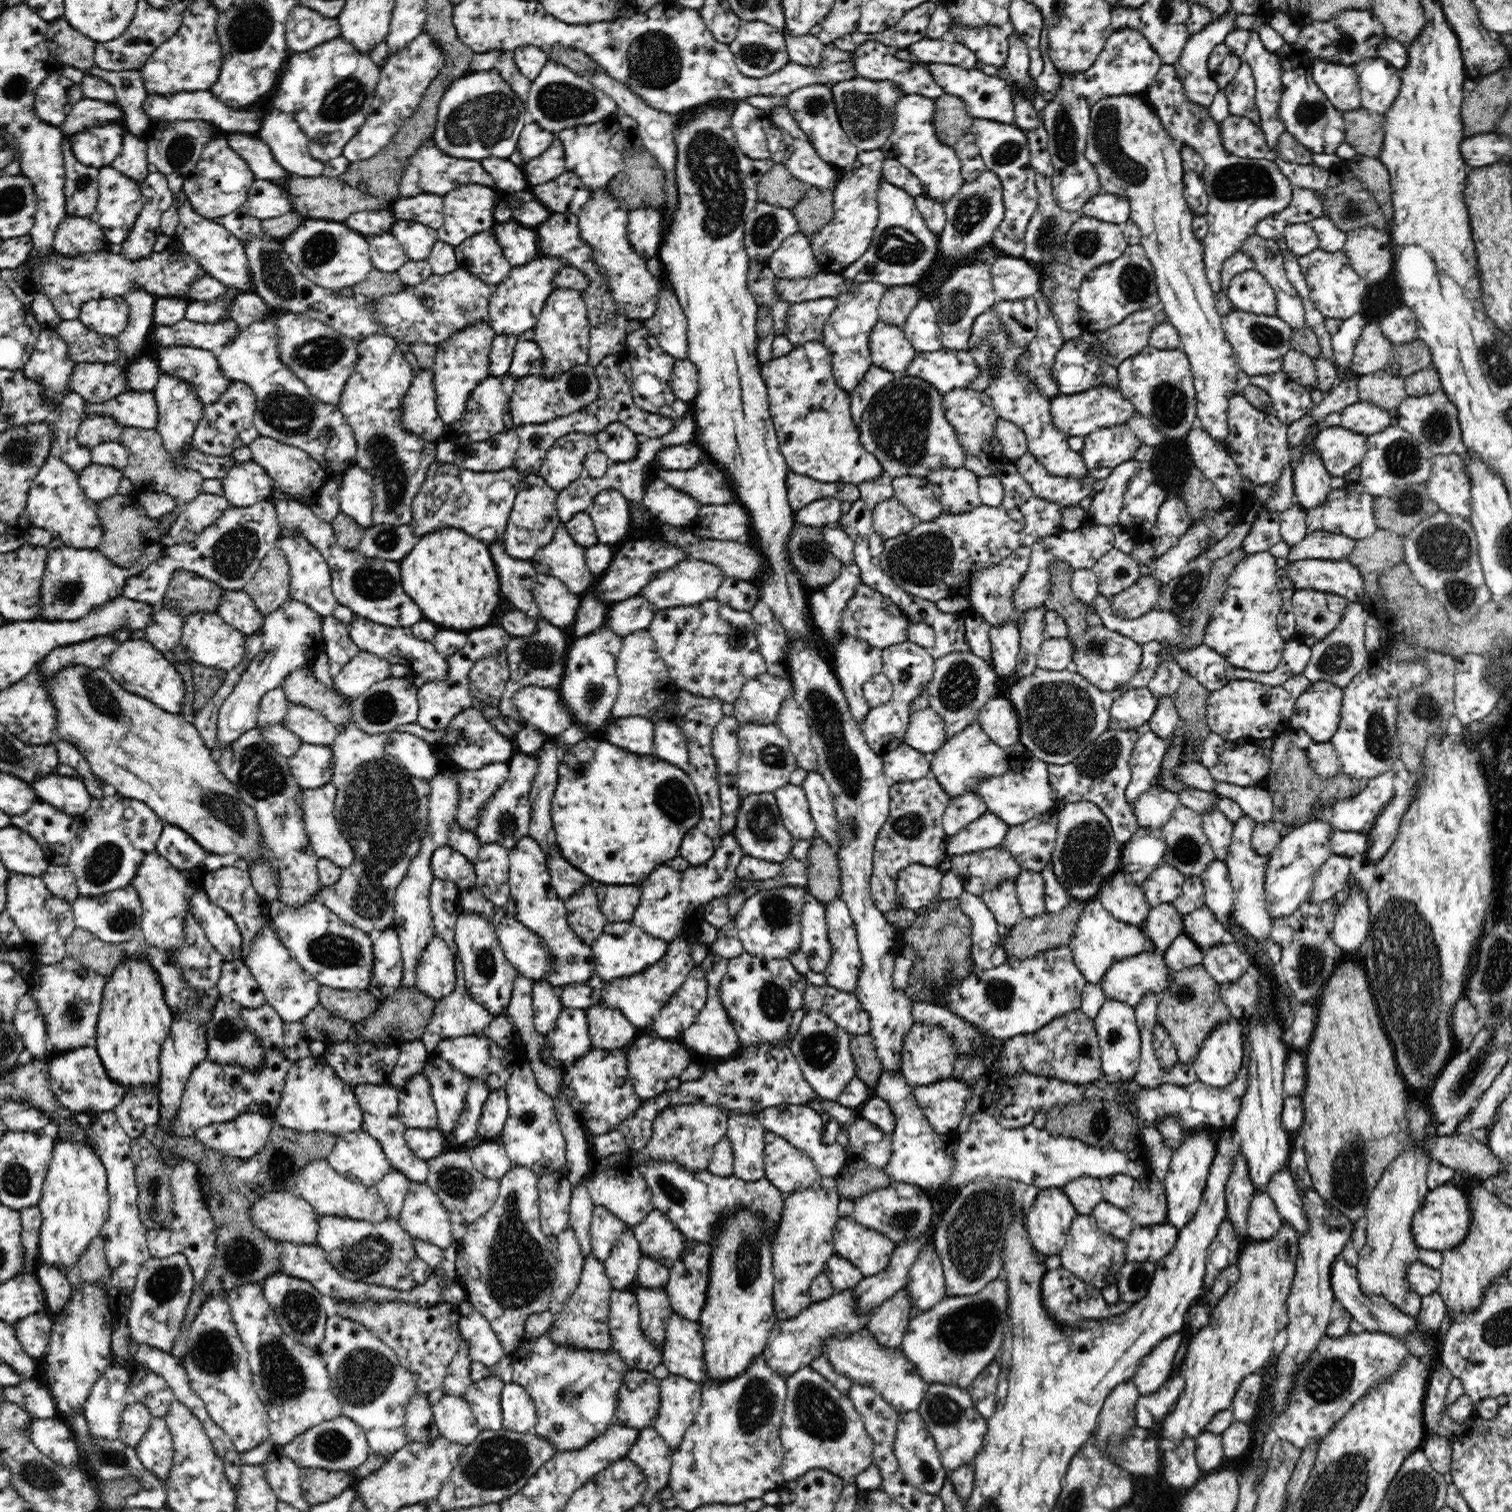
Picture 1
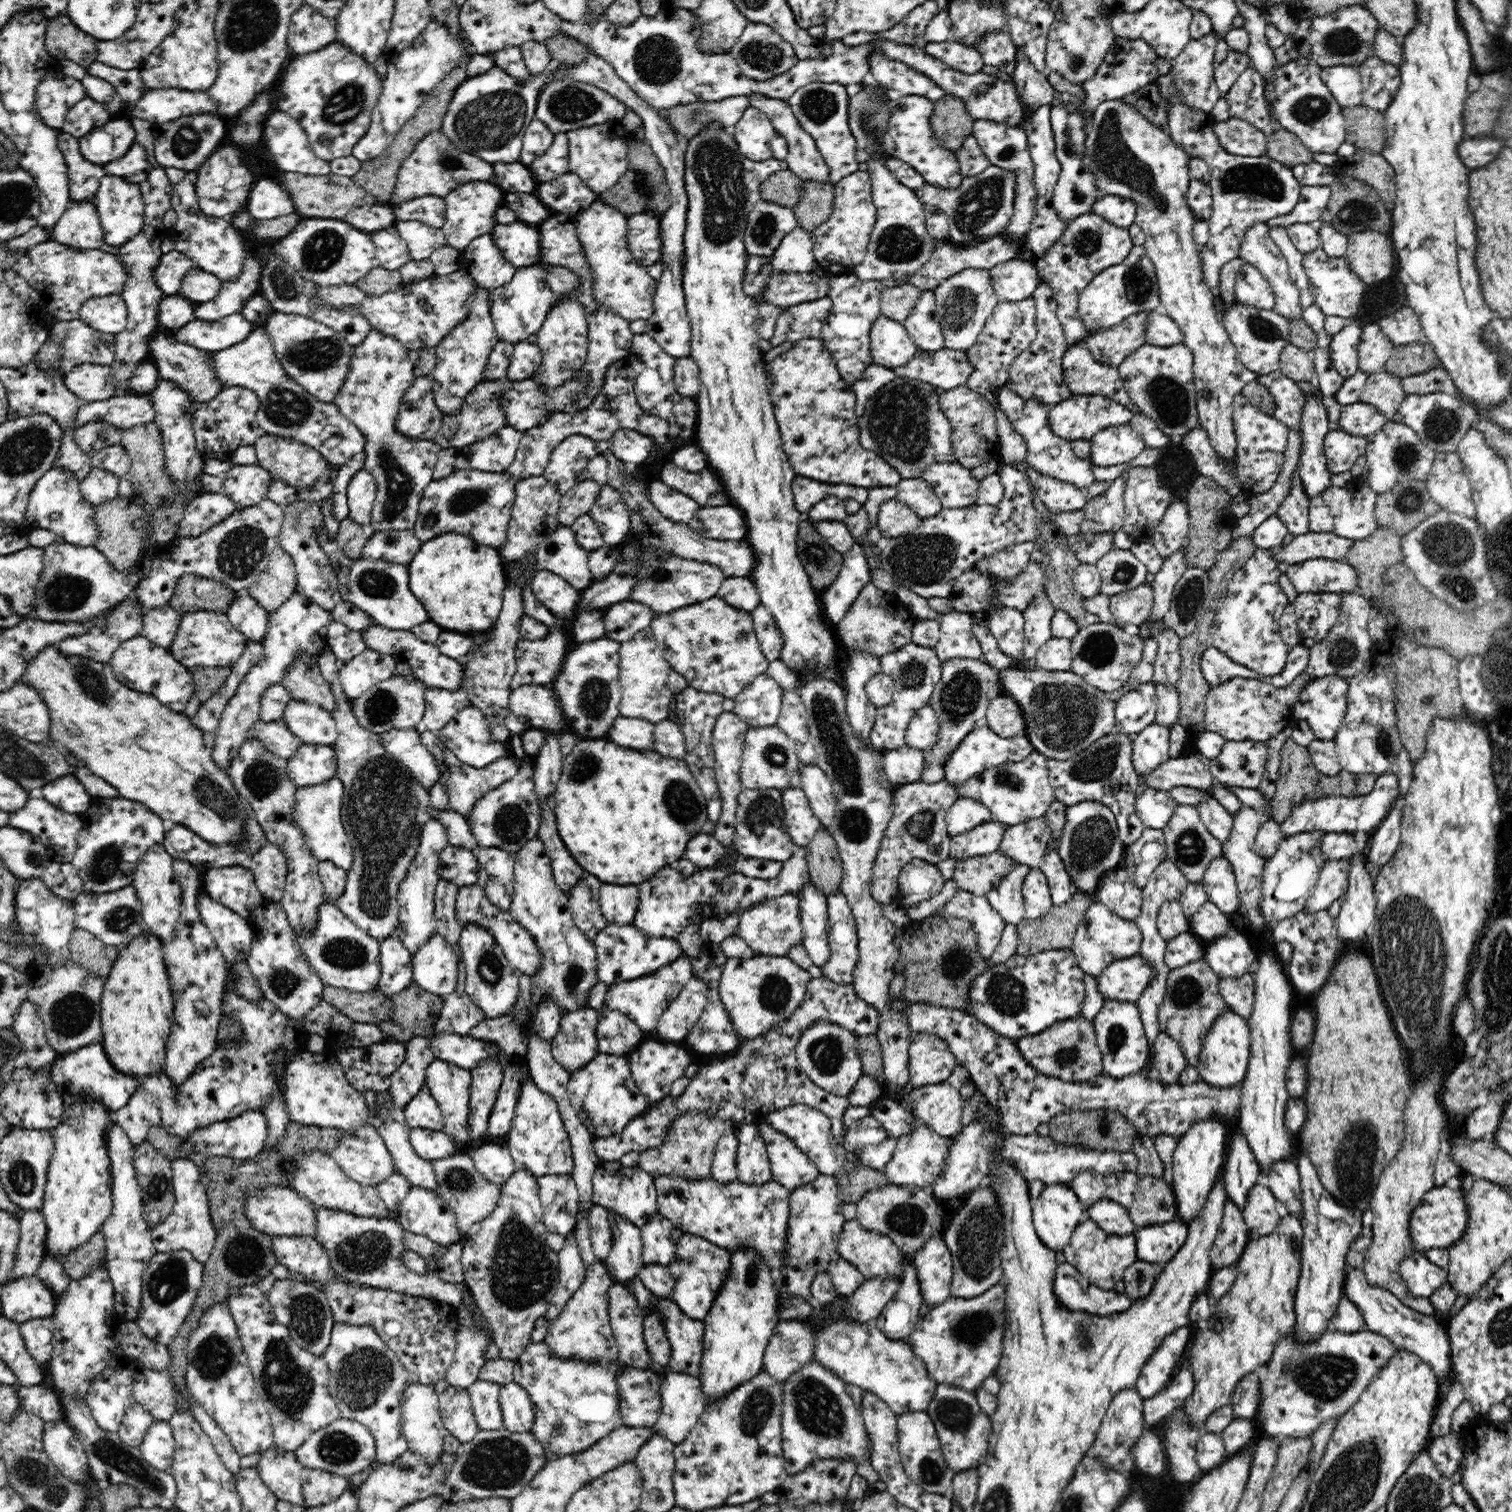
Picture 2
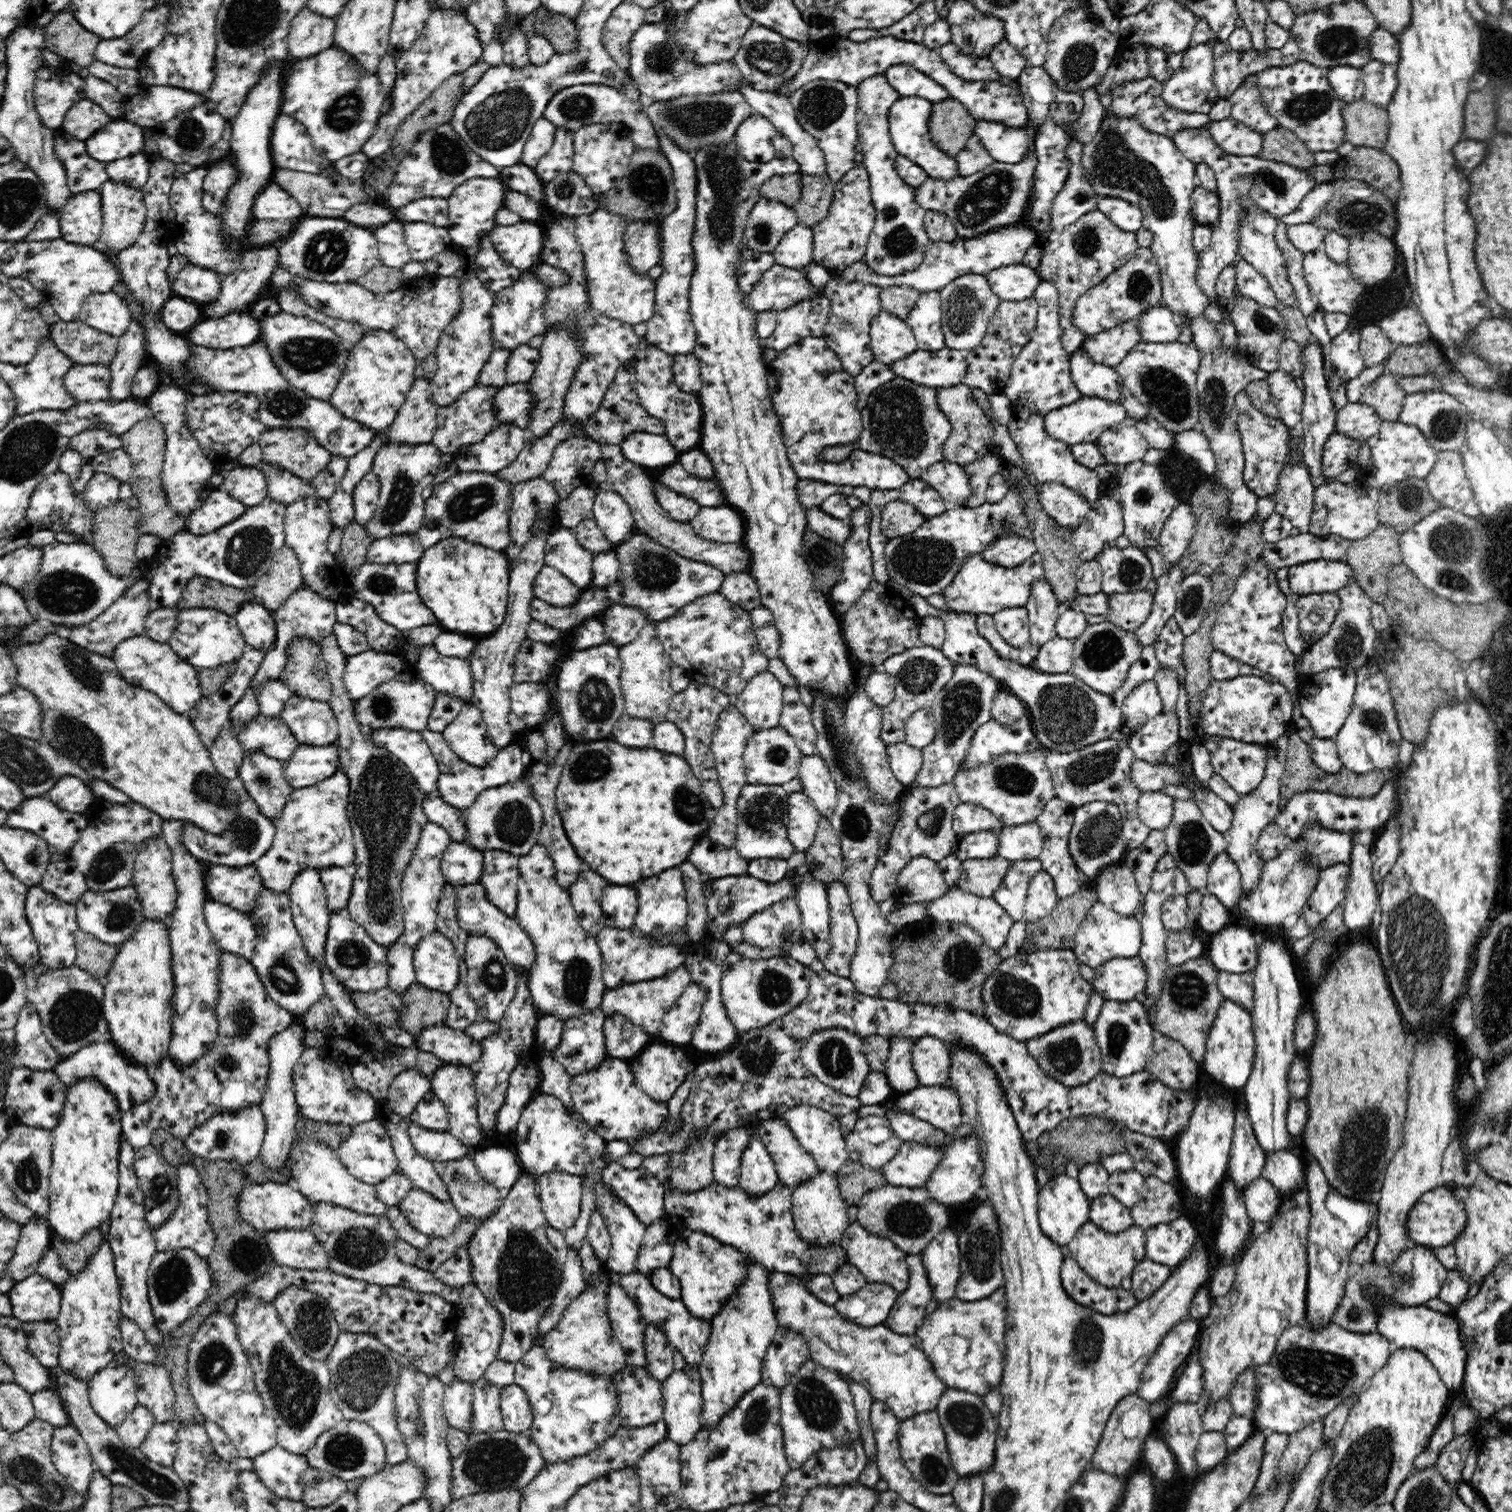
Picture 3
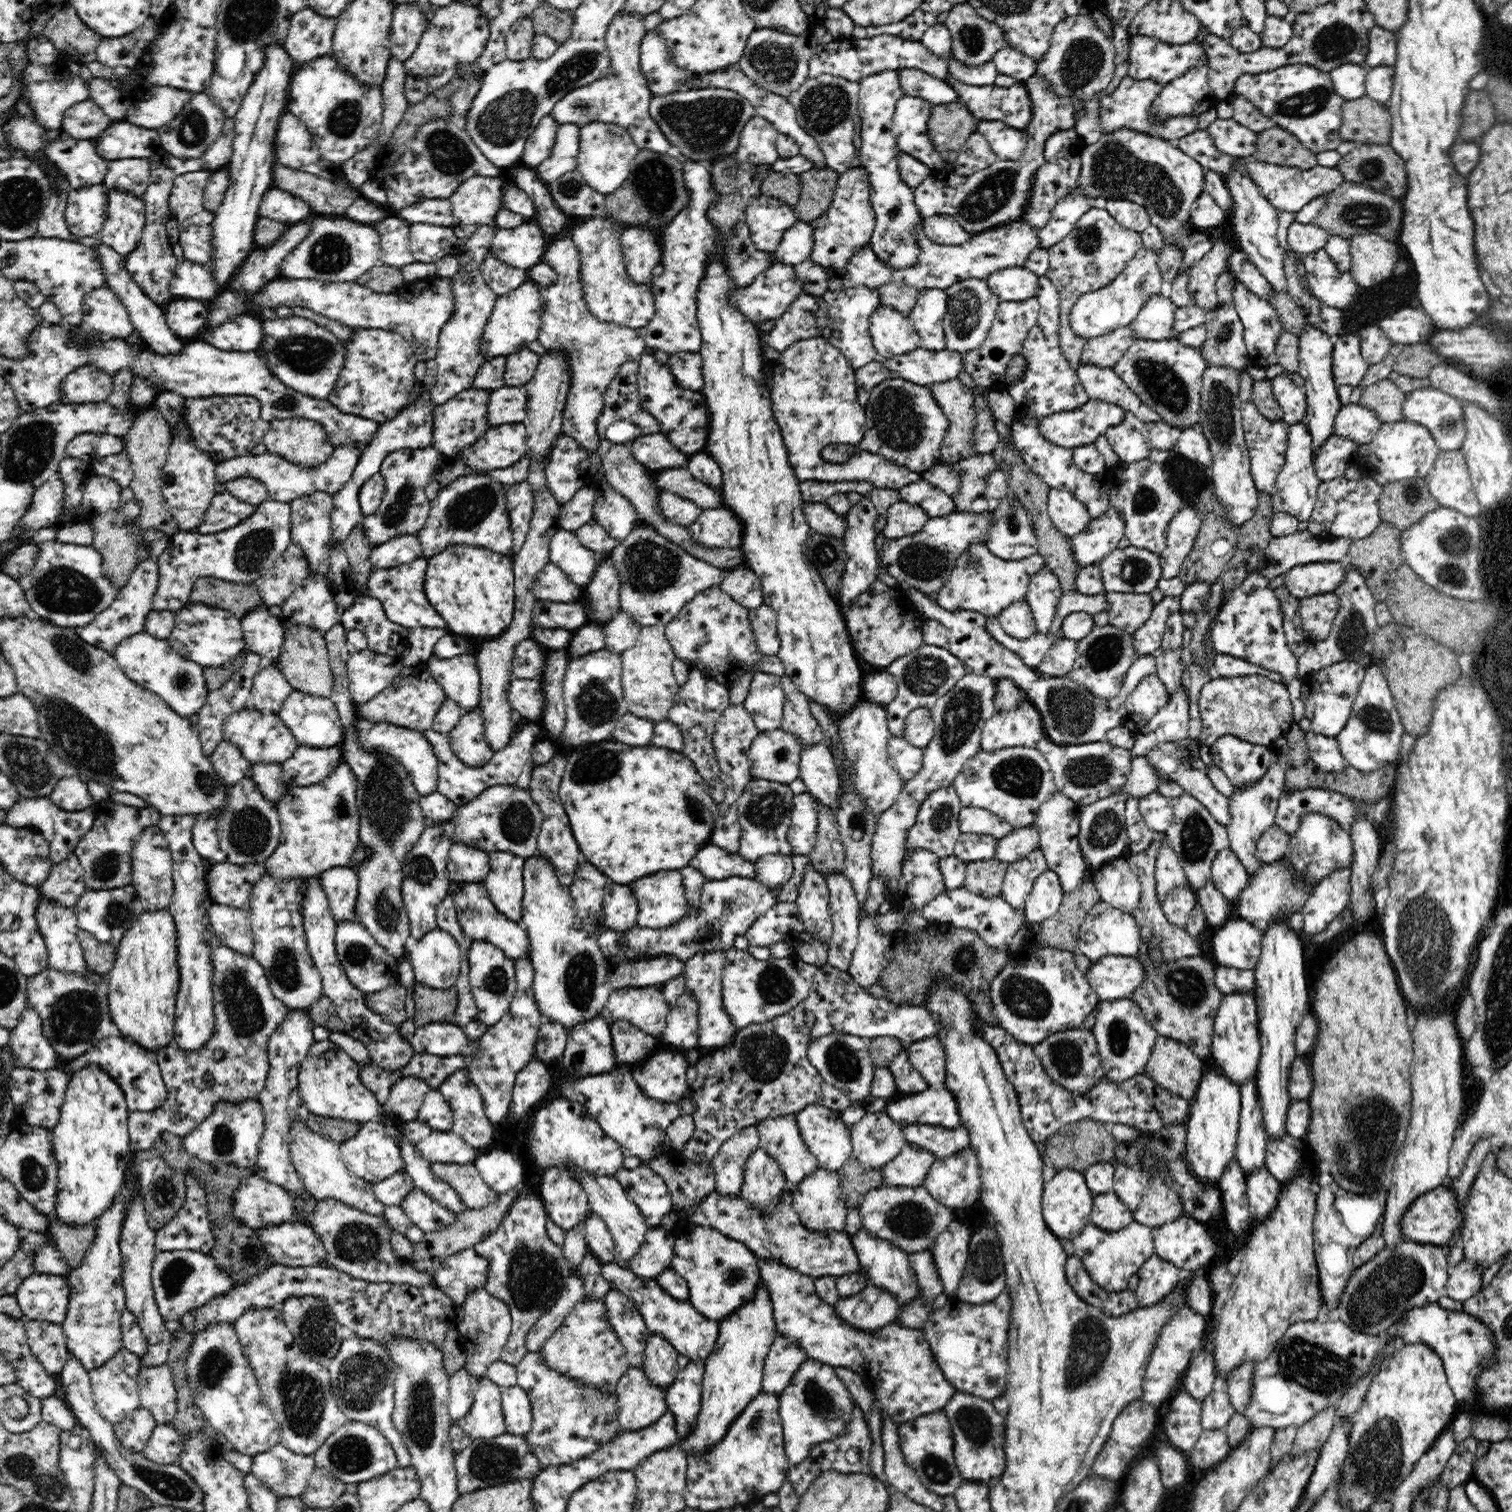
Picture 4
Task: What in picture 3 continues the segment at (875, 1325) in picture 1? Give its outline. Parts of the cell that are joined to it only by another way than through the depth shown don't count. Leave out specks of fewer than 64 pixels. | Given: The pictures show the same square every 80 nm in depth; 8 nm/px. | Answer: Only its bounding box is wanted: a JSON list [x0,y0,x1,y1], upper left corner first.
[883,1255,932,1335]

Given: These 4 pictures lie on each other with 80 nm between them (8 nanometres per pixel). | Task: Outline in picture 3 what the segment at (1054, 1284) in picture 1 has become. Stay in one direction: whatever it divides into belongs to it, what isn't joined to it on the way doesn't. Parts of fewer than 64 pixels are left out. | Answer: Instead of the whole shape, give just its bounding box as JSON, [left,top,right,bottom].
[1061,1257,1137,1316]

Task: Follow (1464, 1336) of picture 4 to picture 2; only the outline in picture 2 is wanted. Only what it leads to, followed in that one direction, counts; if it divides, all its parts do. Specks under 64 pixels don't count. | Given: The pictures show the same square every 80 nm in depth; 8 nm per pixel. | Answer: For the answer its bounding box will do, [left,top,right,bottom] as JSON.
[1342,1266,1452,1379]

